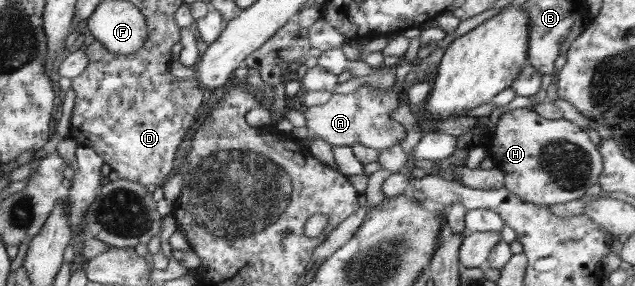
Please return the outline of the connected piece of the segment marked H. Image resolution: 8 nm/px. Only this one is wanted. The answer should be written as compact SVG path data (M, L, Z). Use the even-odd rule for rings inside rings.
M531 109L501 114L495 132L483 141L488 157L505 175L505 188L521 200L545 207L585 198L587 188L597 182L605 168L595 144L581 127L566 118L547 120Z

